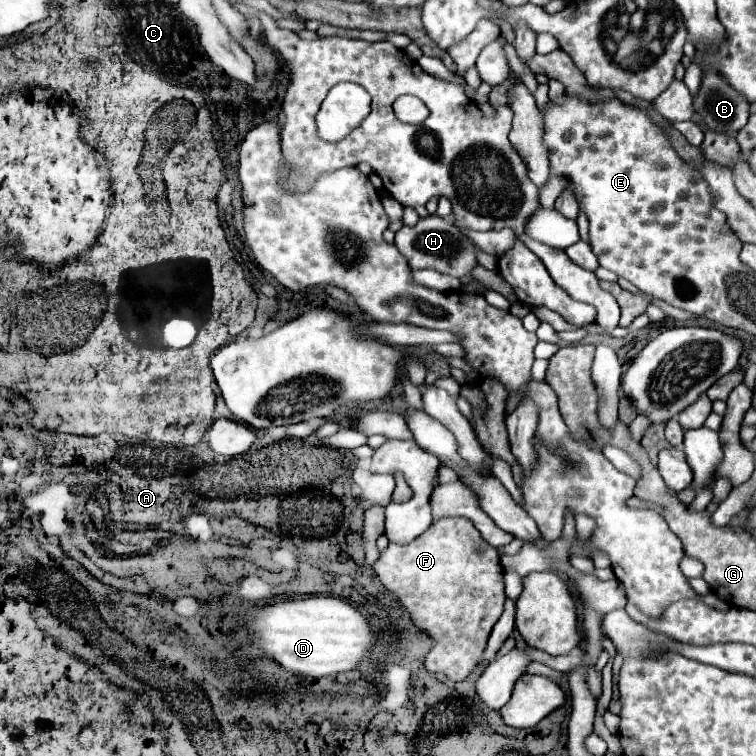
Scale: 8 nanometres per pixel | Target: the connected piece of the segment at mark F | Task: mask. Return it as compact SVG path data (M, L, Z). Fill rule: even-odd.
M442 517L408 545L390 541L374 563L374 571L382 585L398 597L412 621L436 639L434 649L424 659L424 667L432 673L444 673L450 681L464 681L480 663L490 631L504 609L504 569L498 551L482 539L480 531L466 517Z

